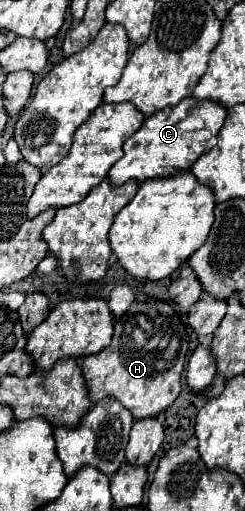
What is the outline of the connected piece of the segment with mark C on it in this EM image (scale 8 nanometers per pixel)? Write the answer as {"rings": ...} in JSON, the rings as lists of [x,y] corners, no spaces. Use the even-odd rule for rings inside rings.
{"rings":[[[192,96],[154,112],[144,120],[140,130],[124,142],[124,156],[110,168],[108,174],[112,184],[170,176],[178,168],[188,170],[198,160],[198,156],[216,142],[218,132],[226,120],[226,112],[228,110],[222,110],[218,102],[198,102]]]}

